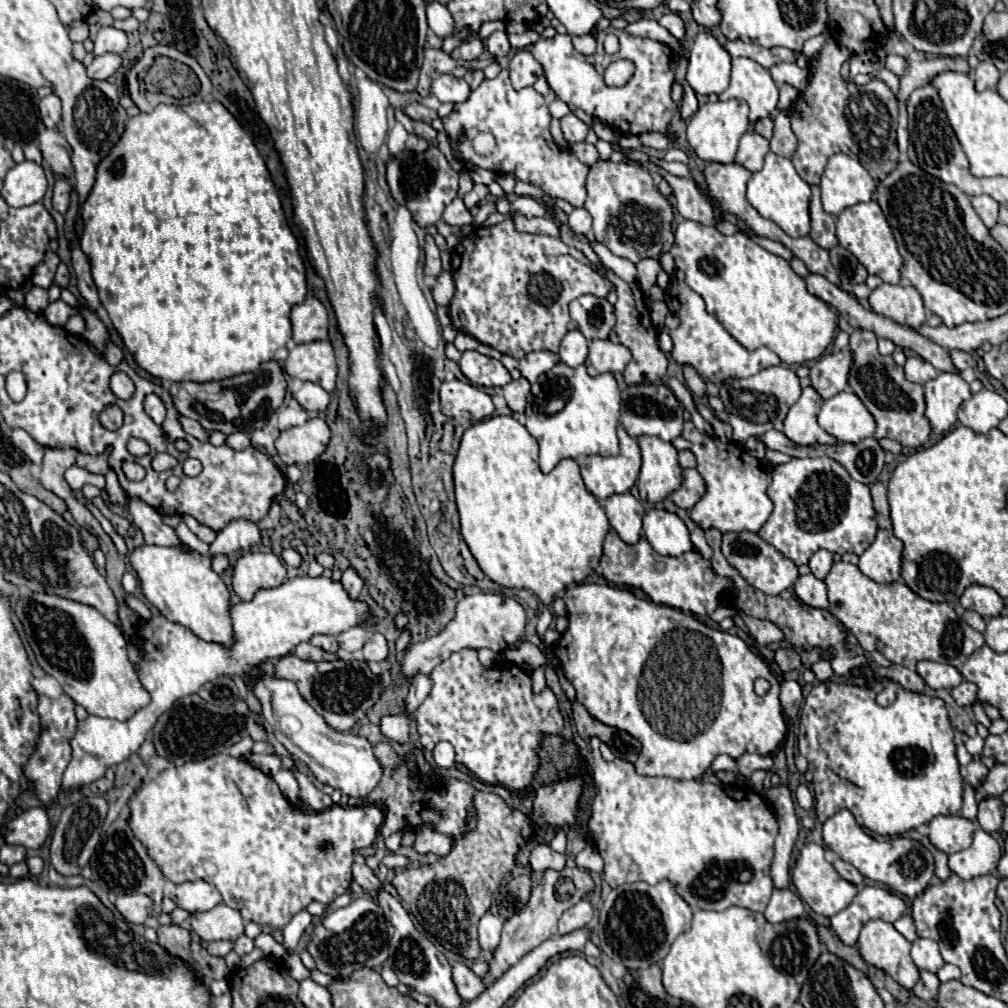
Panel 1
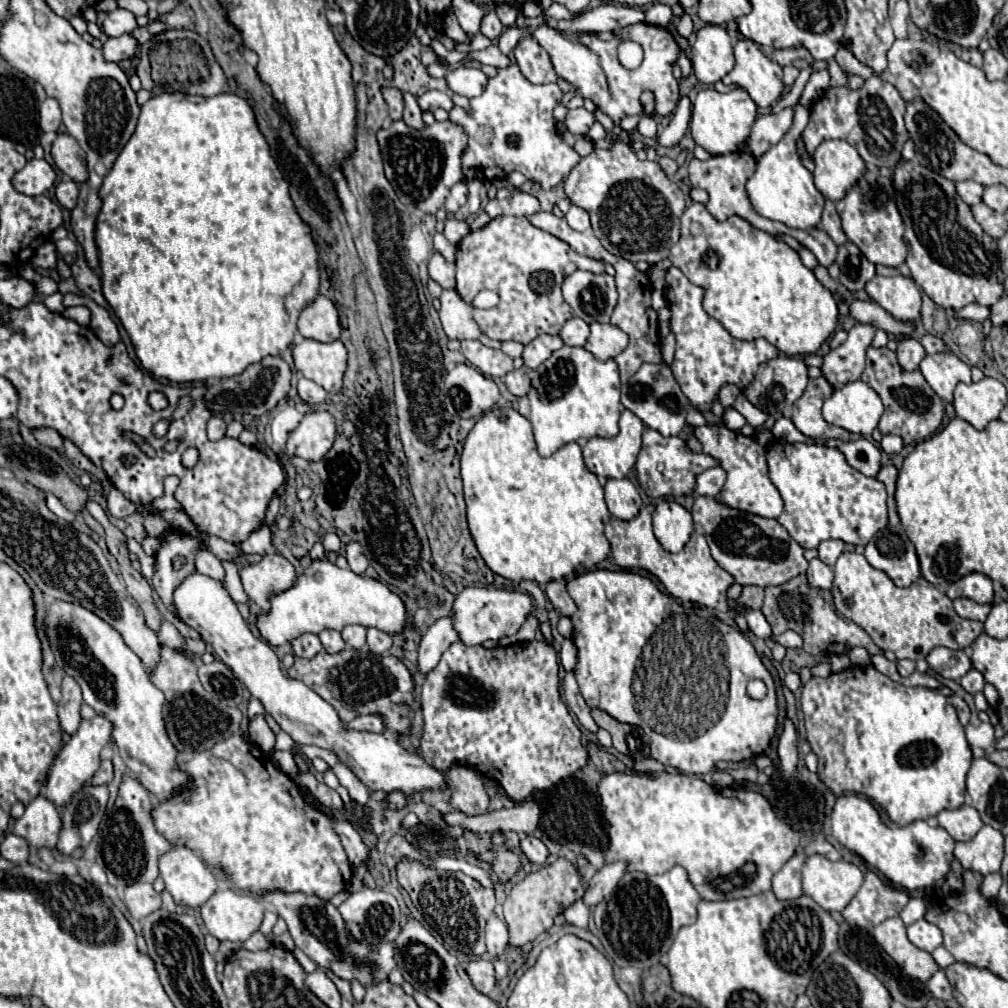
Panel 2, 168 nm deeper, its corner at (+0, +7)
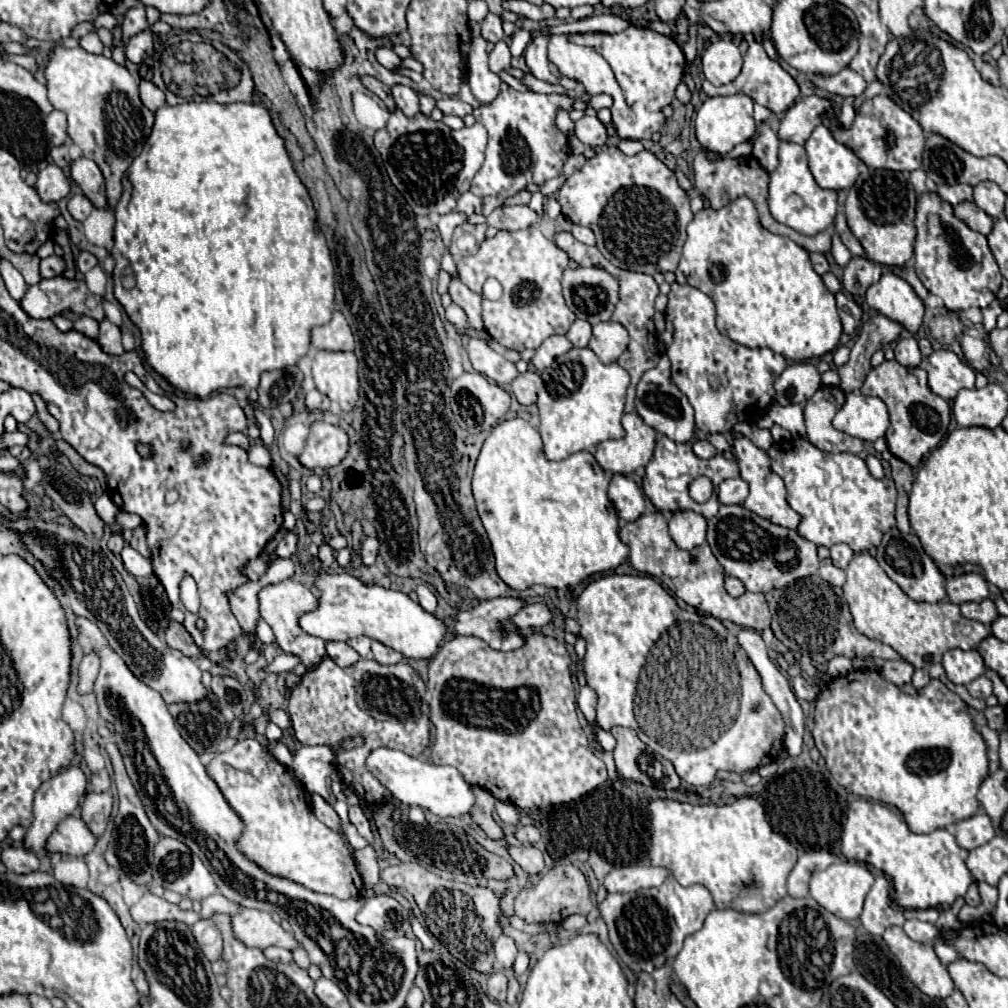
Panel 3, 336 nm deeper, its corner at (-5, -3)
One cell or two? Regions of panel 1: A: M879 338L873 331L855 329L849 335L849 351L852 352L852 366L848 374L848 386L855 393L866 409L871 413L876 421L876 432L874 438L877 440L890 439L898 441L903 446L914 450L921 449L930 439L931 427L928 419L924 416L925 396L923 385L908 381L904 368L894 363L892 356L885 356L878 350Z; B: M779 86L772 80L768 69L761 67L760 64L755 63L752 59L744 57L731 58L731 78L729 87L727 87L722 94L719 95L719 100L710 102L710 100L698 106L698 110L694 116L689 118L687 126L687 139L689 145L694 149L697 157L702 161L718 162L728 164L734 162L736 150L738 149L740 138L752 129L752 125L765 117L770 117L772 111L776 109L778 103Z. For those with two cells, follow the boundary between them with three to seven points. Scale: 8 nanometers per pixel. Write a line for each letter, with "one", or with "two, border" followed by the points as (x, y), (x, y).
A: one
B: two, border (718, 100), (728, 100), (730, 98), (743, 100), (747, 104), (748, 119), (752, 124)

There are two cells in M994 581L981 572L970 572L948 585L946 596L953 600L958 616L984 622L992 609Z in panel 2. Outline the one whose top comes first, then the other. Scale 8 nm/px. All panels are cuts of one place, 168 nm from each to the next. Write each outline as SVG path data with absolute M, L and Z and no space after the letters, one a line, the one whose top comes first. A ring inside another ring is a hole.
M970 572L967 576L962 576L948 585L946 596L950 600L955 598L970 598L978 604L991 604L995 592L993 590L994 581L981 572Z
M955 598L953 608L958 613L958 616L967 618L967 620L976 620L984 622L992 609L992 604L978 604L970 598Z

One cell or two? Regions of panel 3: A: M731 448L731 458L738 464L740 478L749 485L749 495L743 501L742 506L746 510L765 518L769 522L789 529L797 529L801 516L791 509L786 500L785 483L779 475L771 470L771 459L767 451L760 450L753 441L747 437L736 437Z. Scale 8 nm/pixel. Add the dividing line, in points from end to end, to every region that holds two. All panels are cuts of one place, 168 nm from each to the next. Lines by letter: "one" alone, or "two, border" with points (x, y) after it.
A: one

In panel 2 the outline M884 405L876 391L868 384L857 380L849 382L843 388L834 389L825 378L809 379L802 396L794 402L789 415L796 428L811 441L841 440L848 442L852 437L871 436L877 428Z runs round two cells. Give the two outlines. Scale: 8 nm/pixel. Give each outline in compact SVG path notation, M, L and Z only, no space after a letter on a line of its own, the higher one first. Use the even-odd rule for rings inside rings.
M825 378L809 379L802 396L794 402L789 415L796 428L811 441L852 439L851 432L838 426L828 424L822 415L822 408L827 397L832 396L835 389Z
M857 380L835 389L823 404L822 415L828 424L844 428L852 437L871 436L877 428L884 405L876 391Z

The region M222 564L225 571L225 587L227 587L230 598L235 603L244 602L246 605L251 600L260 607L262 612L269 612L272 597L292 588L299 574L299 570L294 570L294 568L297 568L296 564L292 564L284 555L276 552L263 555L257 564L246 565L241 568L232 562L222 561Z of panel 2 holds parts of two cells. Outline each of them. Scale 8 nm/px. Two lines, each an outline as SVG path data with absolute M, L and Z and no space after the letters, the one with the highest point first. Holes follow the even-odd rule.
M275 552L263 555L257 564L241 567L239 574L250 600L262 612L269 612L272 597L292 588L296 581L299 570L294 568L297 568L296 564Z
M222 561L225 571L225 587L227 587L227 591L230 594L230 598L234 600L236 603L244 602L244 604L248 604L250 598L246 591L244 590L241 576L239 574L239 566L232 563Z

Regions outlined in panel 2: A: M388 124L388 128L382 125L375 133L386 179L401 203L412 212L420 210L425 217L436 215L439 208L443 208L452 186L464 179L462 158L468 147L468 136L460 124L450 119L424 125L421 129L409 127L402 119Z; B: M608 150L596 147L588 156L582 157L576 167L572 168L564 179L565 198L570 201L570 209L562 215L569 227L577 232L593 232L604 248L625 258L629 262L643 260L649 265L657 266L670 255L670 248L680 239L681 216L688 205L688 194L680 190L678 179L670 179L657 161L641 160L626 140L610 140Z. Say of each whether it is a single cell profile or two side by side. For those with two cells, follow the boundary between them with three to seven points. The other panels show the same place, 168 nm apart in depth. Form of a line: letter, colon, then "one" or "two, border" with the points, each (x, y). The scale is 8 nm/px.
A: one
B: two, border (571, 206), (578, 205), (589, 215), (591, 231)

